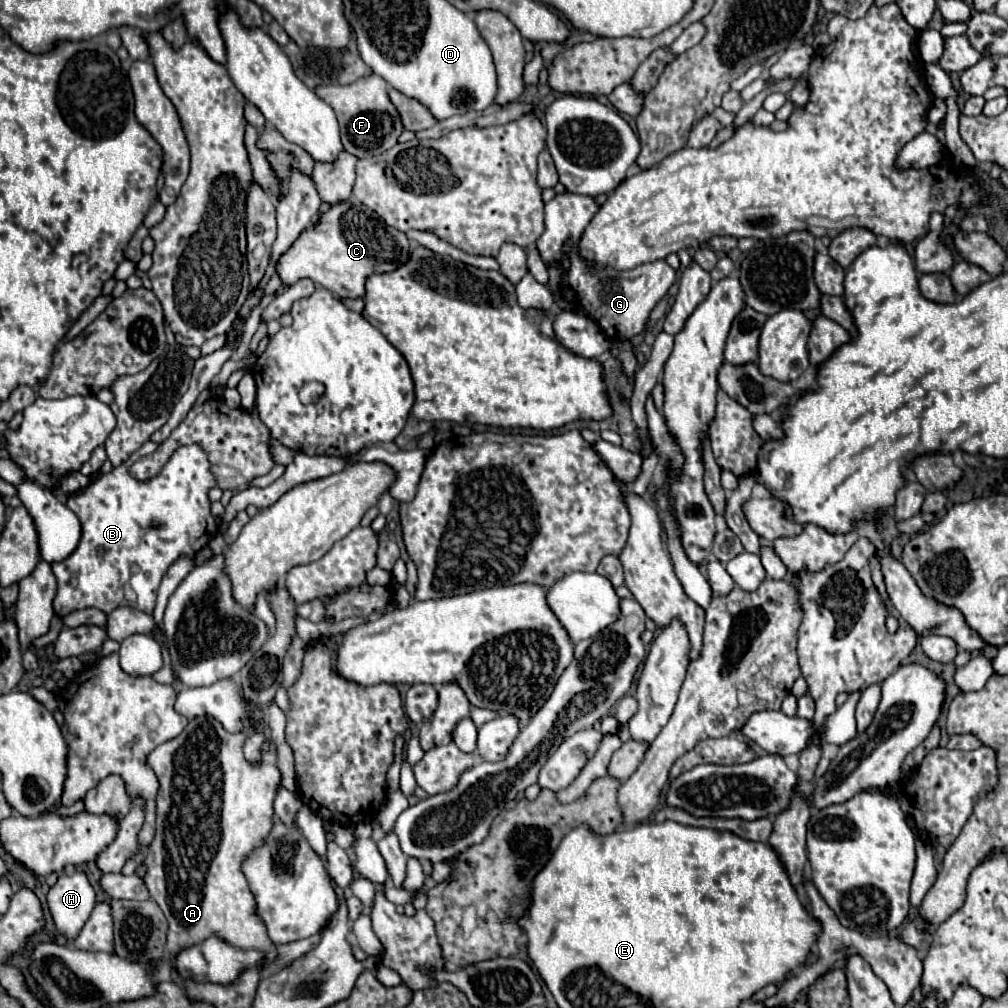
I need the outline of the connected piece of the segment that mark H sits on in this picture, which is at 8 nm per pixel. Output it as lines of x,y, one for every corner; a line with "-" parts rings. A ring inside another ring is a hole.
73,870
71,874
59,874
55,886
47,894
47,906
55,920
55,926
67,938
75,938
83,928
89,912
95,904
95,890
85,872

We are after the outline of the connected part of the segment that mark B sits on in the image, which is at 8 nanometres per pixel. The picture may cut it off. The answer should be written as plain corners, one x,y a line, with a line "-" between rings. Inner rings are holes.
145,442
127,462
67,498
65,506
81,522
81,540
71,556
51,564
57,578
57,594
53,598
57,616
83,608
99,608
109,614
119,604
131,604
151,614
157,588
171,562
183,554
193,556
217,536
217,522
211,516
207,498
209,488
217,484
209,472
205,452
197,444
179,446
161,472
149,480
137,480
129,474
129,466
135,460
153,454
157,448
159,444
-
129,588
131,596
125,598

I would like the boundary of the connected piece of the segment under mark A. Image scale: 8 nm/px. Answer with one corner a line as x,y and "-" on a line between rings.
213,716
205,718
193,718
183,728
183,732
157,746
149,758
147,764
153,768
157,780
159,780
159,792
157,792
157,826
155,826
155,838
145,848
143,868
145,868
145,884
151,892
151,898
161,906
161,910
167,916
169,930
167,930
167,950
169,958
177,956
183,948
195,946
209,936
217,936
241,950
259,950
265,954
263,968
271,964
277,956
277,946
271,942
265,922
257,914
257,902
255,896
247,884
245,874
241,872
241,864
253,852
259,848
267,834
275,826
275,812
273,812
273,800
277,796
277,790
281,788
281,772
277,768
277,752
267,736
263,748
261,748
261,762
251,764
243,756
243,744
253,732
265,732
267,722
265,720
249,720
249,728
245,732
227,732
221,722
217,722

